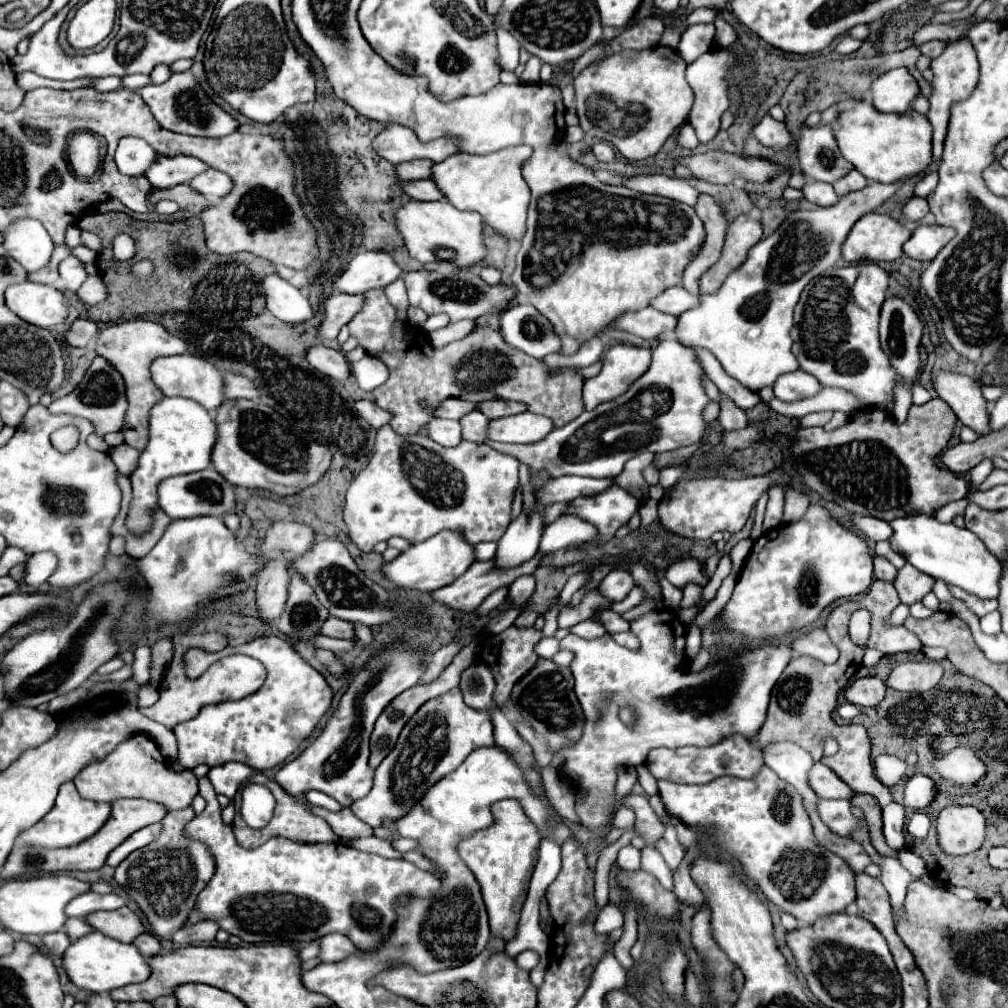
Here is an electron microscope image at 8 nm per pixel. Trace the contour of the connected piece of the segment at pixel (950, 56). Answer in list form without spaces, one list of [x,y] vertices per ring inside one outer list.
[[[961,39],[961,41],[951,41],[947,45],[945,53],[931,61],[930,69],[933,72],[933,79],[931,79],[931,97],[929,97],[927,119],[933,125],[933,157],[941,159],[943,141],[947,135],[947,123],[949,123],[949,115],[951,115],[951,105],[969,97],[969,93],[975,89],[975,83],[979,79],[979,63],[977,63],[977,55],[975,55],[975,49],[971,47],[971,43]]]

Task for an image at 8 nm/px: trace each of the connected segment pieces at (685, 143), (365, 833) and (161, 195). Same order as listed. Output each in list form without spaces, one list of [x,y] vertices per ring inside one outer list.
[[[687,121],[681,125],[676,141],[680,146],[689,150],[694,150],[700,144],[697,135],[695,135],[695,129]]]
[[[311,809],[311,811],[319,811],[319,815],[331,825],[331,829],[339,835],[339,837],[371,837],[373,829],[369,825],[365,825],[363,821],[359,821],[351,809],[341,809],[339,813],[331,813],[327,809]]]
[[[177,185],[177,187],[171,187],[171,189],[161,189],[161,191],[153,189],[153,193],[149,195],[149,203],[155,205],[161,199],[173,199],[173,201],[177,201],[181,205],[181,209],[185,213],[189,213],[189,215],[197,215],[203,209],[211,207],[211,203],[199,191],[195,191],[189,185]]]

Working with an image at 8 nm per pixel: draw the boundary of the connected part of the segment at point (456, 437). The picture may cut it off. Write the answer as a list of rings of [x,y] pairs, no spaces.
[[[433,419],[429,425],[429,437],[445,447],[455,447],[463,441],[461,437],[461,423],[449,419]]]

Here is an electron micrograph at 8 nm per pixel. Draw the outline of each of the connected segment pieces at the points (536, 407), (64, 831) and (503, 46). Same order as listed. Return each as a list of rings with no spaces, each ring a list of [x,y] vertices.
[[[371,289],[365,297],[365,307],[353,317],[353,321],[349,321],[347,327],[369,355],[381,359],[389,367],[391,375],[387,383],[377,387],[373,393],[377,405],[393,413],[391,427],[395,433],[415,435],[433,419],[433,411],[447,397],[459,397],[473,403],[489,399],[521,401],[531,413],[551,417],[555,427],[563,427],[583,413],[583,379],[575,369],[561,369],[557,375],[551,375],[543,361],[513,349],[503,341],[499,331],[489,327],[475,327],[465,339],[449,343],[443,349],[435,349],[419,329],[411,329],[411,325],[407,325],[407,329],[395,329],[397,311],[387,301],[383,289]]]
[[[69,781],[69,783],[61,785],[55,807],[39,823],[35,823],[31,829],[23,831],[19,835],[19,841],[27,843],[27,845],[49,847],[49,849],[77,845],[77,843],[85,841],[85,839],[89,839],[91,835],[95,835],[103,827],[103,823],[107,821],[109,813],[111,813],[111,805],[109,803],[97,803],[97,801],[83,799],[79,795],[79,791],[75,789],[75,785]]]
[[[499,37],[497,39],[497,47],[499,47],[499,63],[503,69],[513,71],[519,65],[519,41],[515,41],[515,37]]]

